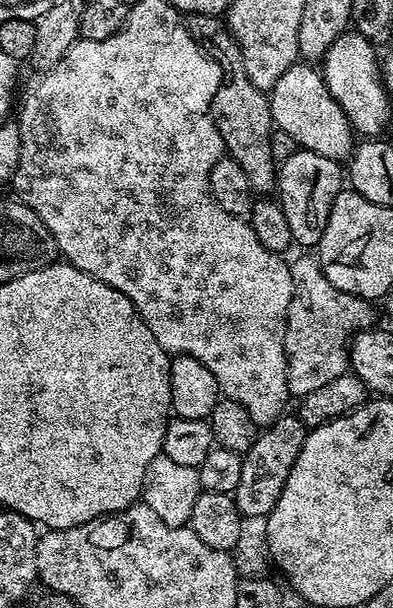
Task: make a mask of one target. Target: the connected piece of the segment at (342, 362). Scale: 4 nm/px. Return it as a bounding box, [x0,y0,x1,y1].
[284,256,376,399]

